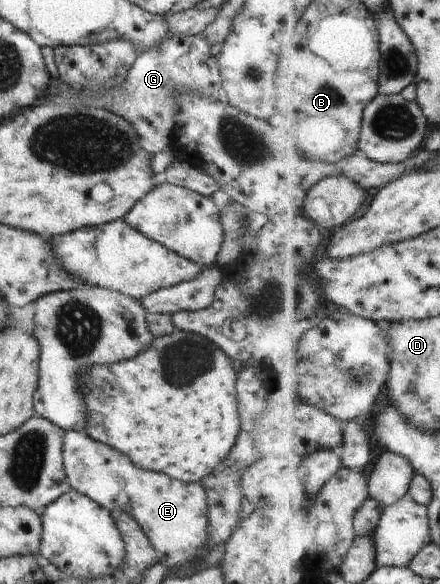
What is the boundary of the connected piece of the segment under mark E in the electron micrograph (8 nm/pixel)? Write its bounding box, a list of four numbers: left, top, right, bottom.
[63,430,210,568]

